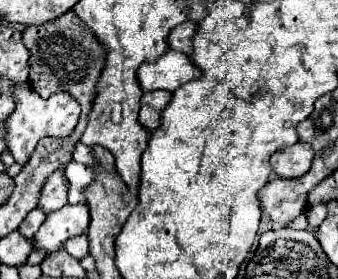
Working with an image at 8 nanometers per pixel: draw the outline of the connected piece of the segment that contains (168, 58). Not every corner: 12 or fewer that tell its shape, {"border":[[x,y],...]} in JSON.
{"border":[[170,50],[142,64],[138,80],[144,92],[170,90],[200,78],[184,52]]}

